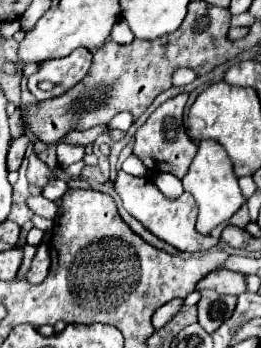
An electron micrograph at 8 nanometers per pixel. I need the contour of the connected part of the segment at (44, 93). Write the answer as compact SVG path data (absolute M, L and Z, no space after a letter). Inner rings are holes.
M79 48L71 52L67 58L49 60L41 64L41 70L33 76L29 76L29 90L37 100L51 100L55 96L61 96L63 92L71 90L83 76L87 76L89 68L93 64L93 54L87 48ZM41 82L51 82L55 88L41 88Z

